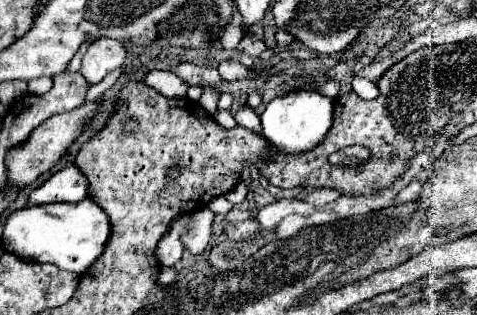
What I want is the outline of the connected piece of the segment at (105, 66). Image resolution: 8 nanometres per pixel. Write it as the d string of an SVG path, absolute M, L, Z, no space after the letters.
M99 38L93 44L89 44L89 50L83 56L83 64L79 72L89 84L97 84L109 72L119 68L125 62L125 56L127 52L119 40Z

